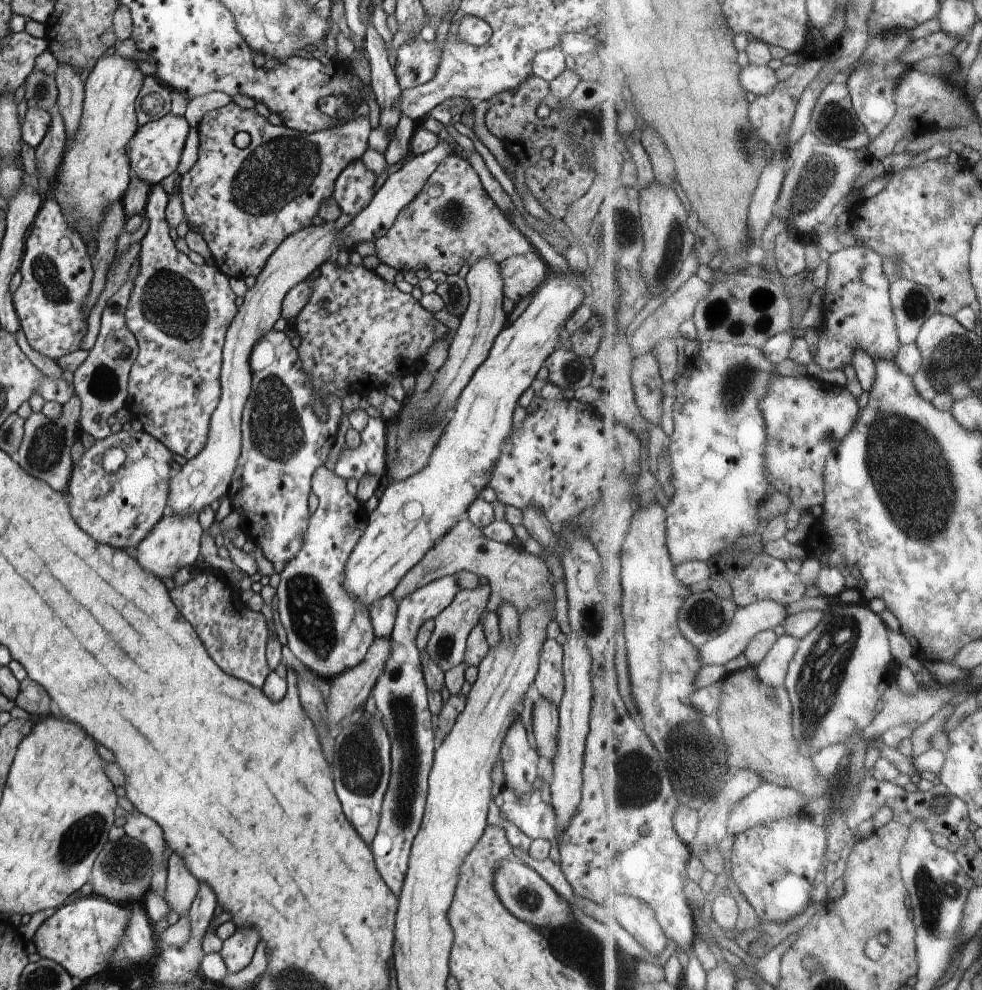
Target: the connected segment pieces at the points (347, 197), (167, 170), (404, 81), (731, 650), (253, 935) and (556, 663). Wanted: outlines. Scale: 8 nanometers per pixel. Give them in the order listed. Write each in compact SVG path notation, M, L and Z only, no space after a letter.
M360 159L349 162L340 172L335 180L333 198L344 214L356 216L370 204L376 192L376 177Z
M171 113L159 120L139 126L136 134L132 136L132 140L126 144L132 177L140 178L142 182L150 184L151 187L175 173L178 162L180 162L184 142L186 142L188 136L189 127L184 116L174 116Z
M417 37L403 43L393 67L403 89L430 82L436 74L442 49L434 41Z
M763 600L758 604L742 607L728 632L700 647L700 660L708 666L728 664L730 660L746 652L754 636L785 624L786 612L786 605L775 600Z
M237 928L223 941L219 952L226 963L229 974L244 970L254 956L254 950L260 942L260 934L256 928Z
M546 639L542 652L538 672L534 678L534 685L542 698L546 698L552 706L559 706L564 696L563 650L555 639Z

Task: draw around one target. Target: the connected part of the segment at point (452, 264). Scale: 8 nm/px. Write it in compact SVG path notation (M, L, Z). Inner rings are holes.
M456 152L448 154L434 169L414 200L400 210L390 230L375 240L375 247L376 256L381 262L403 273L408 270L416 273L422 268L430 272L440 270L447 275L456 275L464 264L471 267L477 260L494 260L499 263L508 257L528 254L533 249L484 188L481 176L474 170L473 164Z

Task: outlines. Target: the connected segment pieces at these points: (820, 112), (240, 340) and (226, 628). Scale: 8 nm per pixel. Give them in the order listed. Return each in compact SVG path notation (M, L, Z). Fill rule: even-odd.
M836 80L822 94L818 106L814 111L811 130L814 131L822 142L829 145L842 145L850 150L865 152L869 146L876 140L874 136L868 132L866 124L861 120L860 114L856 108L850 85L845 81Z
M324 222L290 234L270 254L262 272L256 276L256 284L246 291L244 302L237 308L226 334L219 376L221 397L210 418L206 444L194 458L180 460L174 467L164 515L188 516L199 513L206 506L215 506L221 497L227 495L241 452L241 418L252 390L250 357L254 344L258 344L264 334L281 326L281 308L286 294L342 249L340 232L343 230L334 229L334 223Z
M205 566L191 571L192 580L184 586L174 586L168 590L168 596L194 627L212 660L231 677L261 689L271 673L266 662L268 630L264 616L261 612L248 610L241 603L240 590L231 585L222 572Z

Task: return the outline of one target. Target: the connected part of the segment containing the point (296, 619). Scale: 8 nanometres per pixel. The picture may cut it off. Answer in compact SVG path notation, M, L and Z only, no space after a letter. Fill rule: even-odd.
M325 465L317 468L312 475L311 490L319 498L318 508L310 517L306 540L296 556L279 572L280 582L276 590L278 597L278 616L286 631L286 641L290 650L304 666L319 677L331 680L360 665L366 658L370 646L375 641L374 628L370 620L370 608L363 608L360 602L352 600L344 590L344 570L350 551L358 544L366 530L368 515L356 496L349 494L346 480L340 478Z

